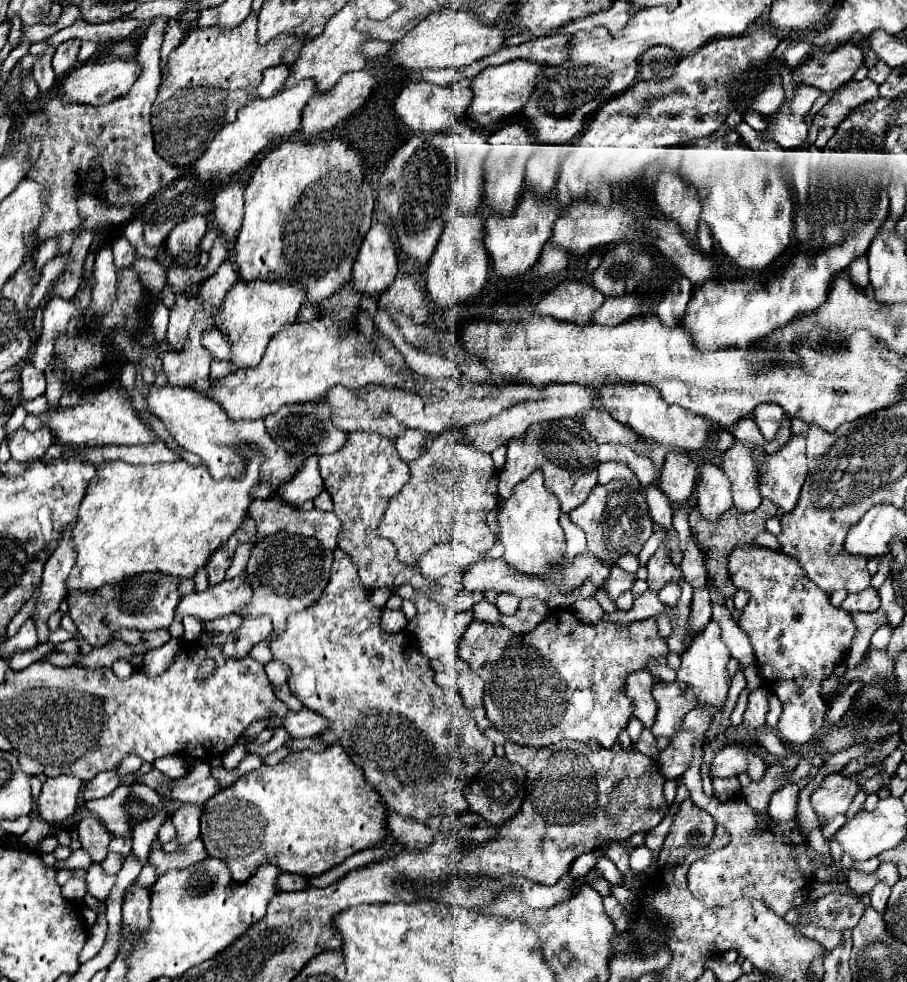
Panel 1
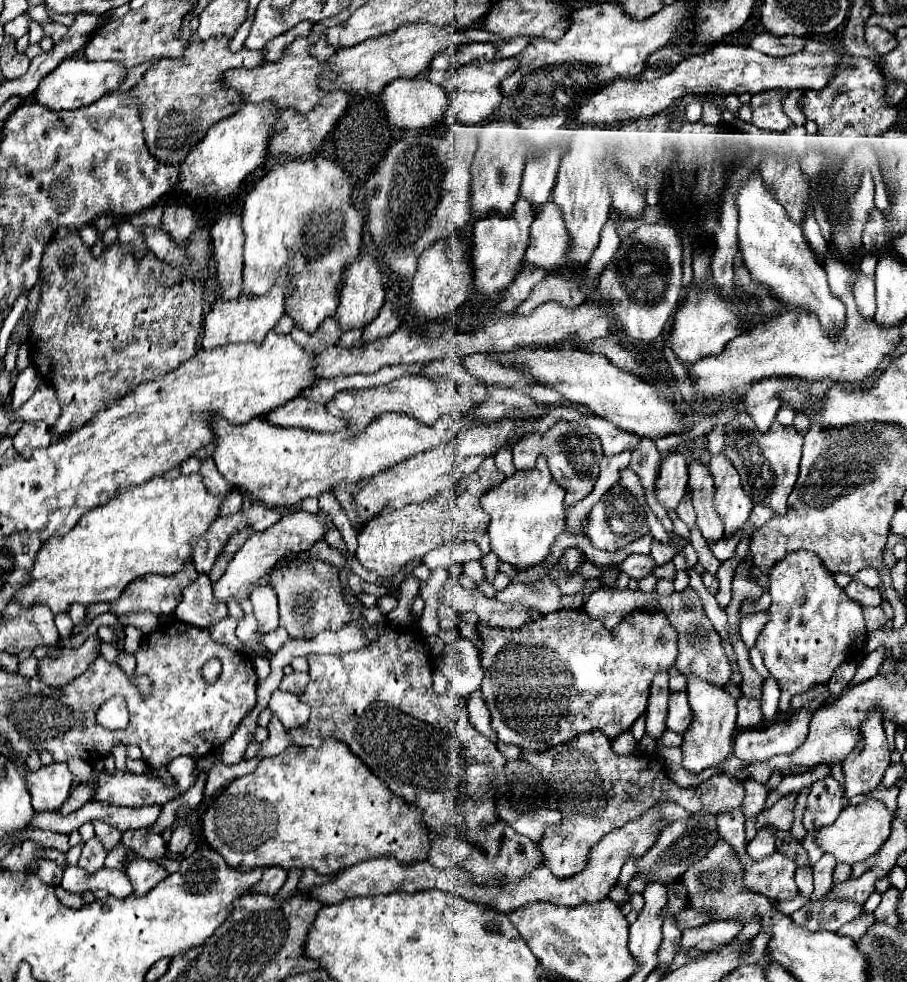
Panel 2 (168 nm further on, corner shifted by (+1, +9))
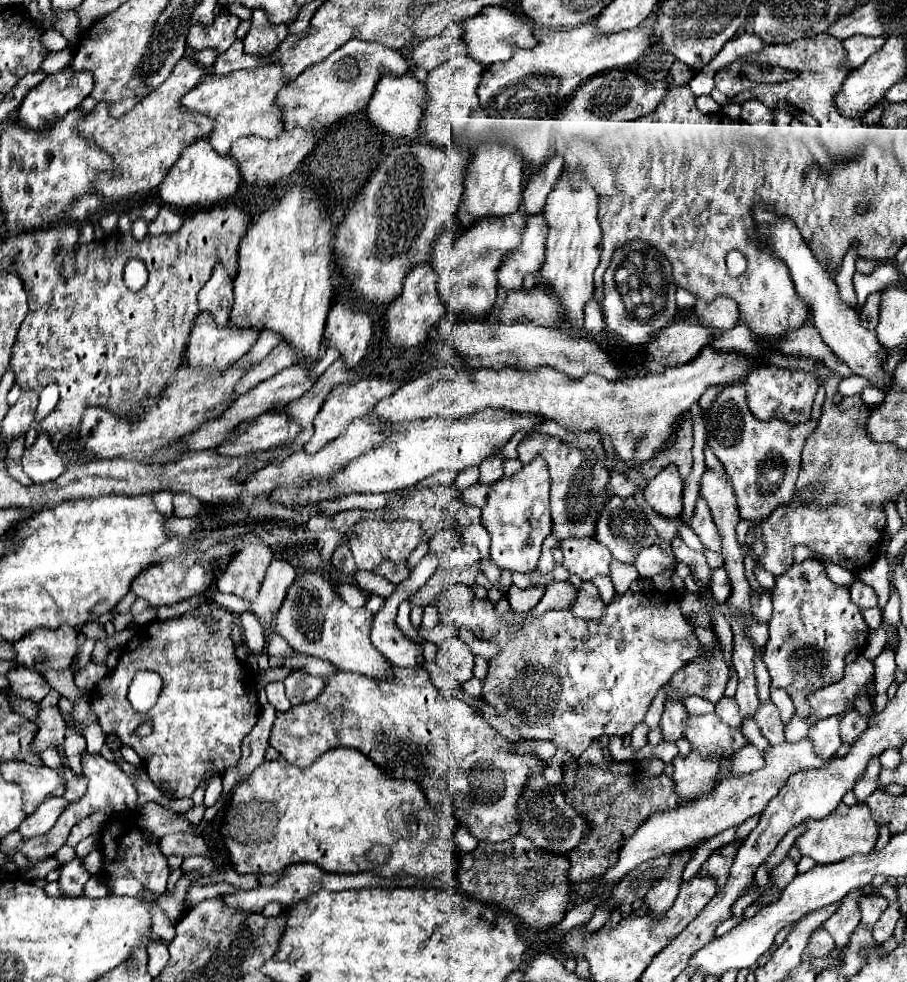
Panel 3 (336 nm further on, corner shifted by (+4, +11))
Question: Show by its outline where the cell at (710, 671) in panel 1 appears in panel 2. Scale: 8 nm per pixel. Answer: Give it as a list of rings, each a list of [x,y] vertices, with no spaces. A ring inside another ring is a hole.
[[[686,674],[686,678],[686,692],[692,708],[692,724],[684,734],[682,766],[692,774],[700,774],[710,766],[724,762],[732,752],[732,740],[736,734],[736,698],[726,690],[726,686],[716,686],[706,680],[700,680],[696,674]]]

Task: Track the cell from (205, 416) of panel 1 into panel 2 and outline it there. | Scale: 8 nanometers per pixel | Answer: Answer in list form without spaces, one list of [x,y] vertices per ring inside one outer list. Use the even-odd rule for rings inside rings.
[[[392,412],[378,416],[364,432],[358,434],[350,428],[342,428],[336,434],[324,434],[302,428],[272,426],[266,418],[258,416],[242,426],[234,426],[222,416],[212,414],[208,418],[208,426],[214,432],[216,442],[212,458],[218,472],[230,484],[244,488],[254,500],[268,506],[292,506],[308,496],[332,490],[340,480],[372,478],[374,474],[400,464],[408,456],[446,444],[454,440],[458,430],[466,428],[470,420],[470,414],[448,414],[432,426],[426,426],[414,416]]]

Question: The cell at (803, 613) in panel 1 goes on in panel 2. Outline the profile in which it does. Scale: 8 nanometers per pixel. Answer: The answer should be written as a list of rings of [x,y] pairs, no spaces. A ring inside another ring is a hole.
[[[806,550],[788,552],[768,570],[772,604],[766,610],[768,622],[758,634],[756,648],[764,656],[764,666],[778,680],[782,690],[778,710],[788,712],[792,696],[818,682],[828,682],[838,664],[850,654],[862,654],[868,630],[862,618],[862,606],[836,586],[834,574],[818,564],[818,556]]]

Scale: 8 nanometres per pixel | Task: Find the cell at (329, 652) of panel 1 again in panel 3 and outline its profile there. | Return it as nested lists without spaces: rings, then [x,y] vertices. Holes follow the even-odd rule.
[[[415,666],[415,668],[395,668],[395,682],[377,682],[377,680],[371,680],[367,676],[361,676],[361,674],[353,674],[353,672],[343,672],[343,670],[337,670],[333,676],[325,678],[327,680],[327,686],[325,690],[321,692],[321,696],[313,702],[307,702],[307,704],[301,704],[301,706],[293,706],[291,710],[287,712],[279,712],[277,714],[277,720],[275,720],[275,726],[273,726],[273,734],[271,734],[271,746],[293,766],[299,766],[299,768],[307,768],[311,766],[321,754],[325,754],[329,748],[355,748],[359,752],[363,752],[367,758],[371,758],[381,770],[387,770],[387,772],[397,772],[397,778],[403,778],[403,780],[415,780],[427,800],[433,804],[433,806],[441,806],[441,804],[451,804],[453,806],[453,812],[455,812],[455,818],[459,820],[459,824],[463,824],[477,840],[483,840],[483,842],[503,842],[503,840],[509,840],[513,838],[515,834],[519,834],[519,814],[517,814],[517,800],[519,796],[523,794],[527,782],[531,776],[539,776],[543,774],[545,770],[545,762],[539,760],[535,754],[515,754],[513,752],[513,746],[519,742],[511,742],[507,738],[503,738],[498,732],[492,732],[491,728],[488,728],[488,722],[473,710],[471,706],[467,706],[465,702],[459,700],[459,710],[455,710],[455,698],[445,698],[431,682],[431,676],[429,672],[423,668],[423,666]]]

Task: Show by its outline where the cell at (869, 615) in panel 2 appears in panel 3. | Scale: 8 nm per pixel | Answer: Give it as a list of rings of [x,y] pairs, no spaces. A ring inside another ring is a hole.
[[[869,608],[869,610],[863,610],[863,618],[865,622],[869,624],[871,630],[877,630],[883,622],[883,616],[881,616],[881,608]]]

